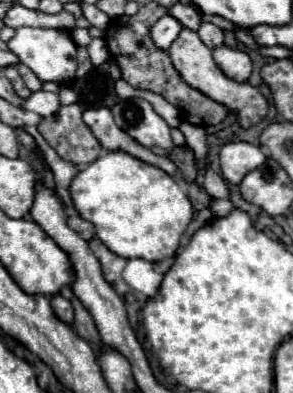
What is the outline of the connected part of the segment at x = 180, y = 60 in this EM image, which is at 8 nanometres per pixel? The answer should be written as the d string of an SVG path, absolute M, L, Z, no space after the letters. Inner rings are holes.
M183 28L181 34L177 36L177 40L171 44L169 56L171 56L171 62L173 62L175 70L181 74L181 78L189 86L193 86L195 90L201 90L211 100L223 104L229 112L237 112L237 122L239 122L241 128L251 128L253 124L261 122L267 116L269 104L267 104L265 96L255 86L251 86L249 82L235 82L235 80L227 78L221 72L221 68L215 64L215 60L211 56L211 48L207 48L201 42L201 38L197 36L197 32L193 32L189 28Z

